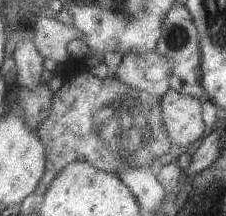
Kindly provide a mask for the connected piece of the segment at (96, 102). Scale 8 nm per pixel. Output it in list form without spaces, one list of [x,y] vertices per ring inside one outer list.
[[[71,64],[67,67],[67,75],[62,87],[53,96],[51,115],[43,120],[38,133],[47,146],[47,168],[43,179],[39,182],[40,187],[35,190],[39,199],[44,198],[49,186],[54,179],[72,161],[87,161],[105,171],[118,172],[122,165],[132,167],[150,167],[160,160],[162,154],[175,149],[172,139],[169,138],[163,119],[163,100],[152,93],[134,88],[122,82],[116,75],[99,78],[92,76],[86,67]]]

